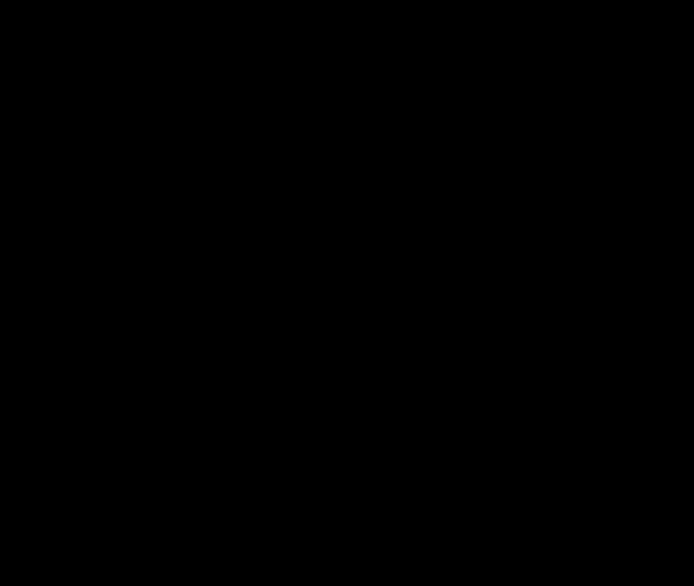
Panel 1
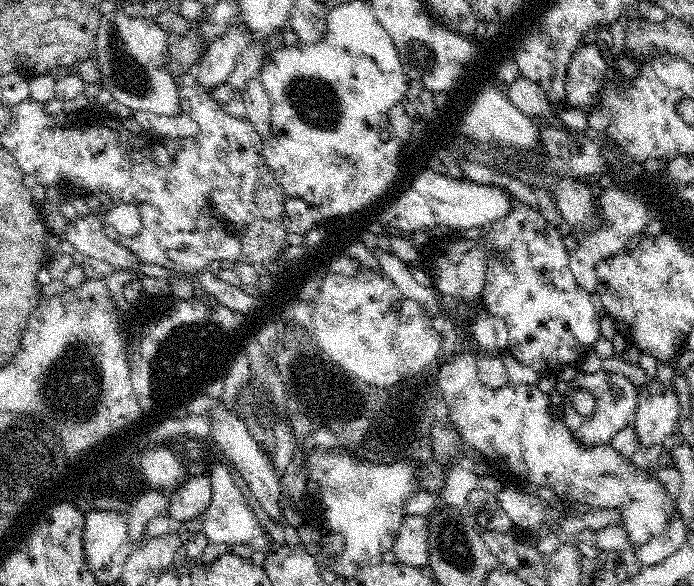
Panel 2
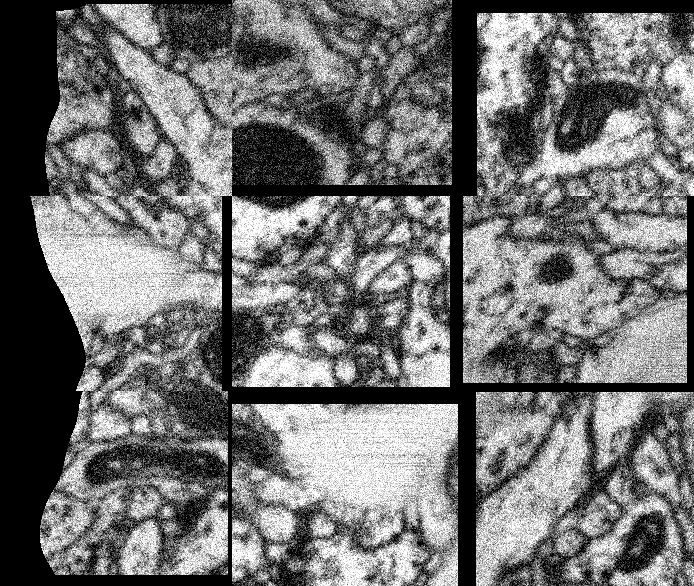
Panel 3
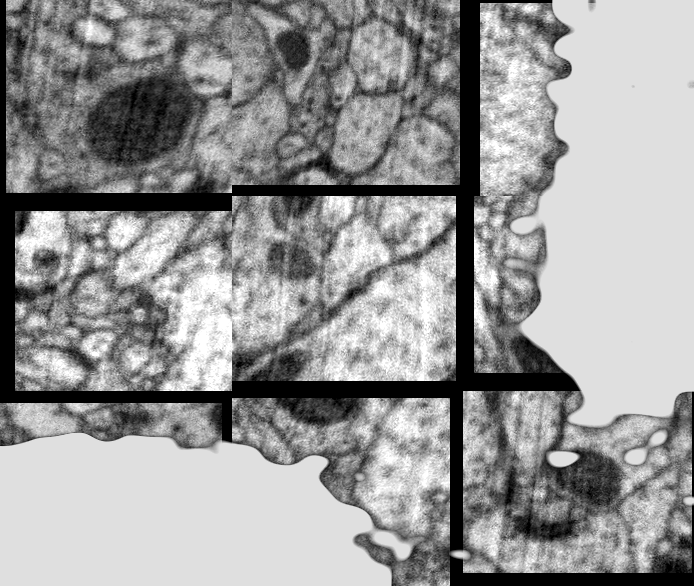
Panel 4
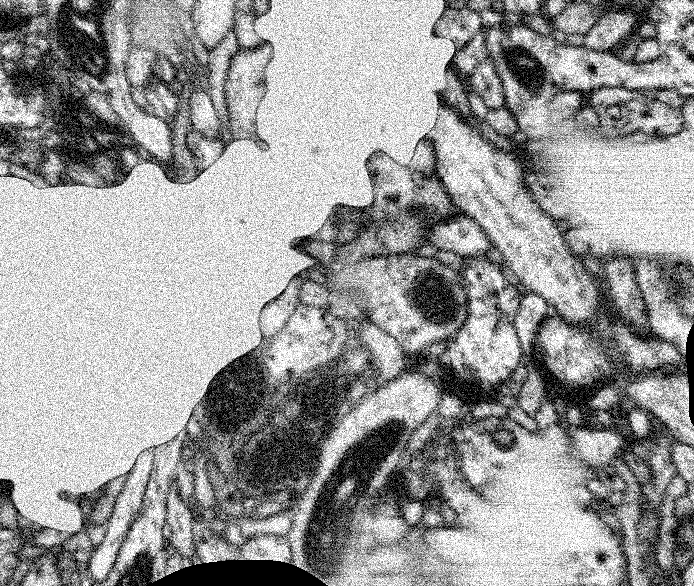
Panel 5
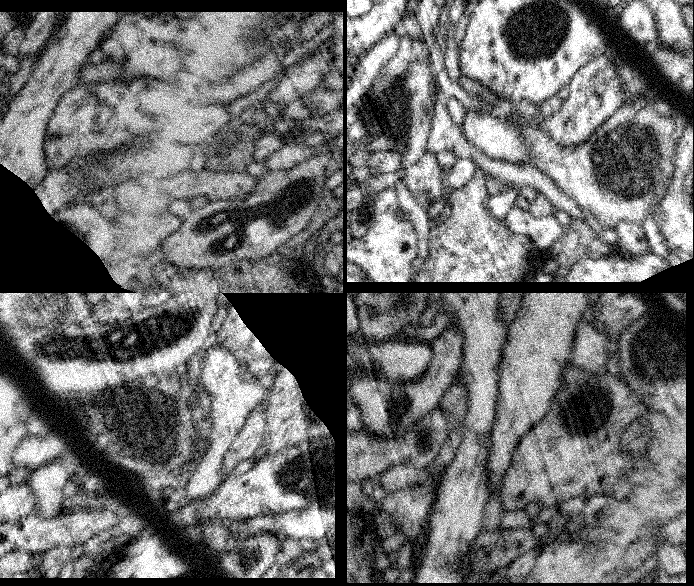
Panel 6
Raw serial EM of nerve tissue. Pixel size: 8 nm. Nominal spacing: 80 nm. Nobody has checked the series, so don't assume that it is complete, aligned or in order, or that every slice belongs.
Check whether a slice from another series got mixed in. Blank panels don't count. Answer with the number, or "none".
4

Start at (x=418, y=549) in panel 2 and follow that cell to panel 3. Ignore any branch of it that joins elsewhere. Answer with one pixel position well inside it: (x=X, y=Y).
(x=108, y=425)

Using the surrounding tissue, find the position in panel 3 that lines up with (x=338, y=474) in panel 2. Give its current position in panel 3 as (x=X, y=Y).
(x=156, y=378)

